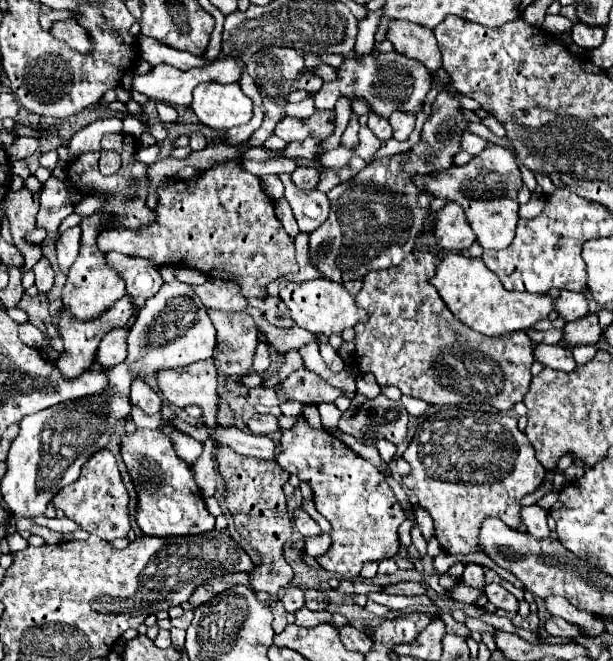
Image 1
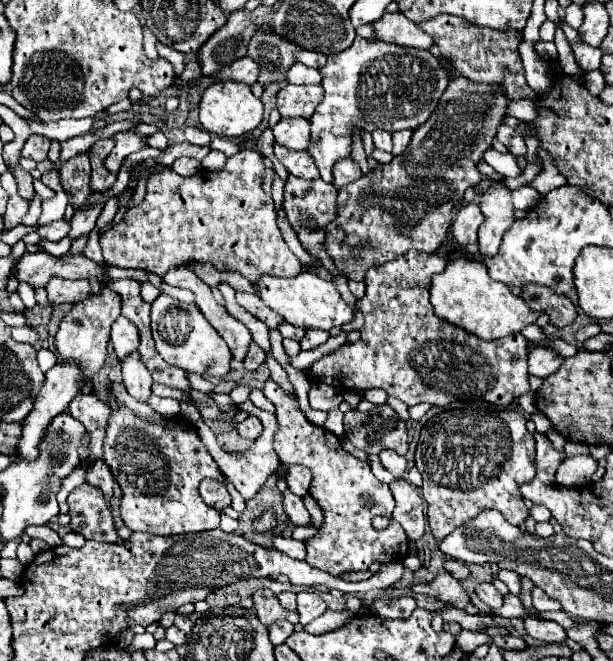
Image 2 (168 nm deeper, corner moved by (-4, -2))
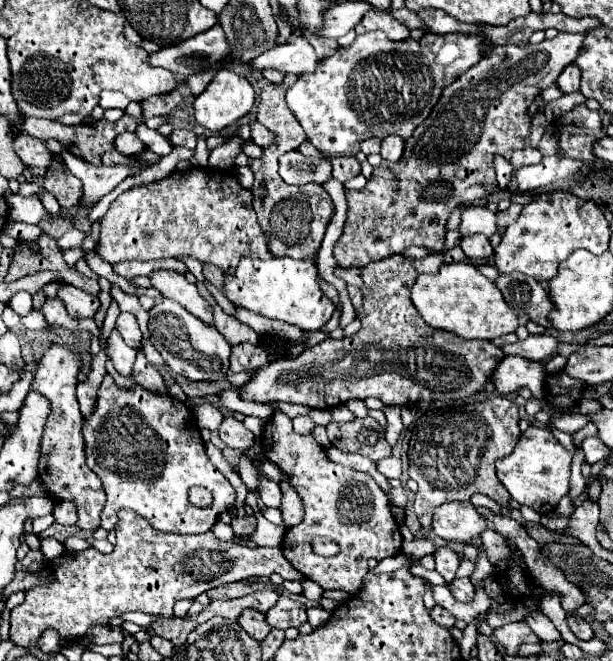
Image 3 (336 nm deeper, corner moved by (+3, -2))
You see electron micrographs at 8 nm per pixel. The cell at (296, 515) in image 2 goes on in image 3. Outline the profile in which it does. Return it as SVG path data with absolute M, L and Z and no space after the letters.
M261 477L261 481L259 481L259 489L257 489L257 491L259 491L261 501L263 501L267 507L275 507L275 509L281 507L283 493L281 493L281 489L279 489L277 483L273 483L273 481Z

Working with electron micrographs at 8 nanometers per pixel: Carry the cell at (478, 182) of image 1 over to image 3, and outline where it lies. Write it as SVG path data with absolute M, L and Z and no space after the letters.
M475 234L463 237L459 241L461 249L465 251L465 255L471 259L471 261L481 261L481 259L489 259L491 253L493 253L493 247L489 243L489 237L485 237L483 234Z

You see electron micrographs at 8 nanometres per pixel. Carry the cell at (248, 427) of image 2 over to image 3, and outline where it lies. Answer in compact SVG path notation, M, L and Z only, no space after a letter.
M225 417L221 427L219 427L219 435L221 439L233 447L233 449L241 449L245 451L251 443L253 443L253 433L249 429L245 429L245 425L233 417Z

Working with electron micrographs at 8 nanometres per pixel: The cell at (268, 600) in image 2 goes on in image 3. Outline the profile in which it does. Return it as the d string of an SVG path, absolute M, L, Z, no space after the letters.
M245 609L239 617L239 625L257 641L263 641L271 631L271 625L265 619L265 613L257 609Z

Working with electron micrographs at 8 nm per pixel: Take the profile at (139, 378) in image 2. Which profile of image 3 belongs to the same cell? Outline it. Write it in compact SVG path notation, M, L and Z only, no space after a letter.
M113 329L109 341L107 341L107 355L113 361L115 369L123 377L131 377L133 363L135 363L135 351L121 339L121 335Z

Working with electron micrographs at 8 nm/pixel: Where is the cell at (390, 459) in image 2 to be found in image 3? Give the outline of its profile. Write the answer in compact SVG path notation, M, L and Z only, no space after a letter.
M391 455L387 459L381 459L377 461L377 471L385 477L393 477L393 479L399 479L401 477L401 459Z

